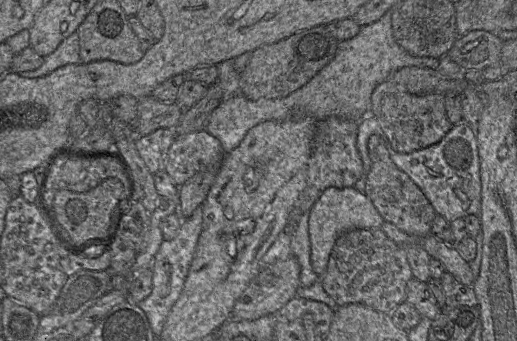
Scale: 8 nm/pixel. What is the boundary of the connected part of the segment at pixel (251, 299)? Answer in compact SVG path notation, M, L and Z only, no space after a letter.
M294 256L272 265L262 265L258 275L236 300L230 318L250 321L268 314L276 315L296 296L297 289L300 287L300 272L301 267Z

